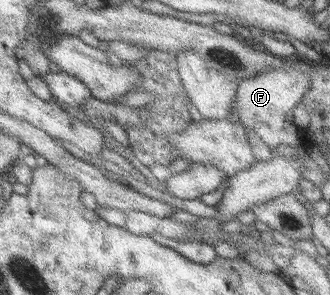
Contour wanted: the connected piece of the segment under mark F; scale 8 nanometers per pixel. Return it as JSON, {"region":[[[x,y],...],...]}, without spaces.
{"region":[[[266,69],[260,75],[240,80],[236,86],[234,111],[239,124],[258,135],[258,139],[273,152],[278,145],[298,149],[300,132],[291,122],[292,109],[310,88],[310,77],[294,69]]]}

